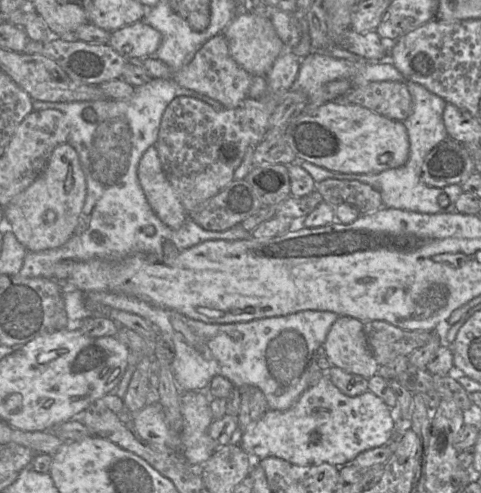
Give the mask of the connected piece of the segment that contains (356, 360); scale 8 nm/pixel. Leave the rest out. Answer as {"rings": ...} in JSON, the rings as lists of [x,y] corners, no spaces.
{"rings":[[[340,316],[331,326],[323,344],[331,366],[369,380],[377,374],[379,365],[374,359],[361,321]]]}

